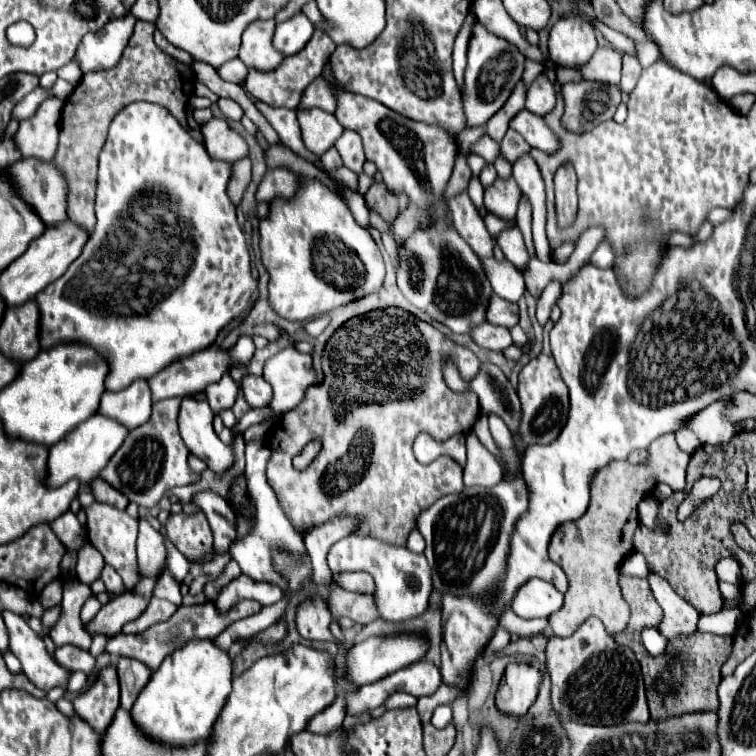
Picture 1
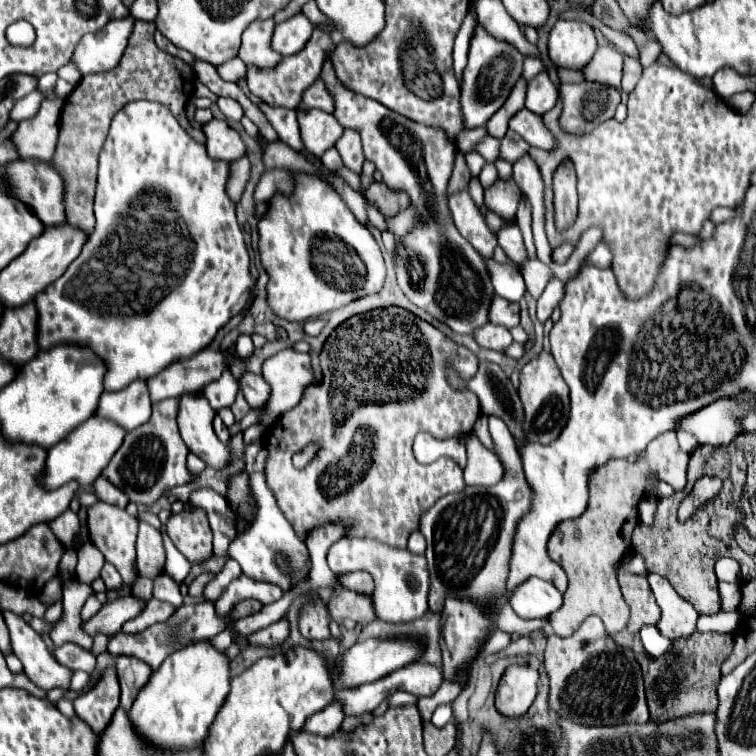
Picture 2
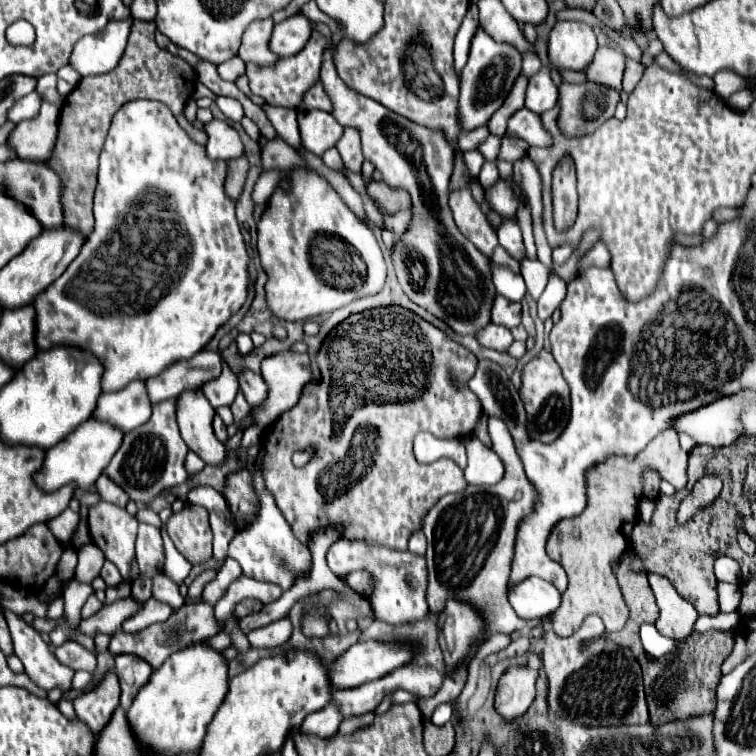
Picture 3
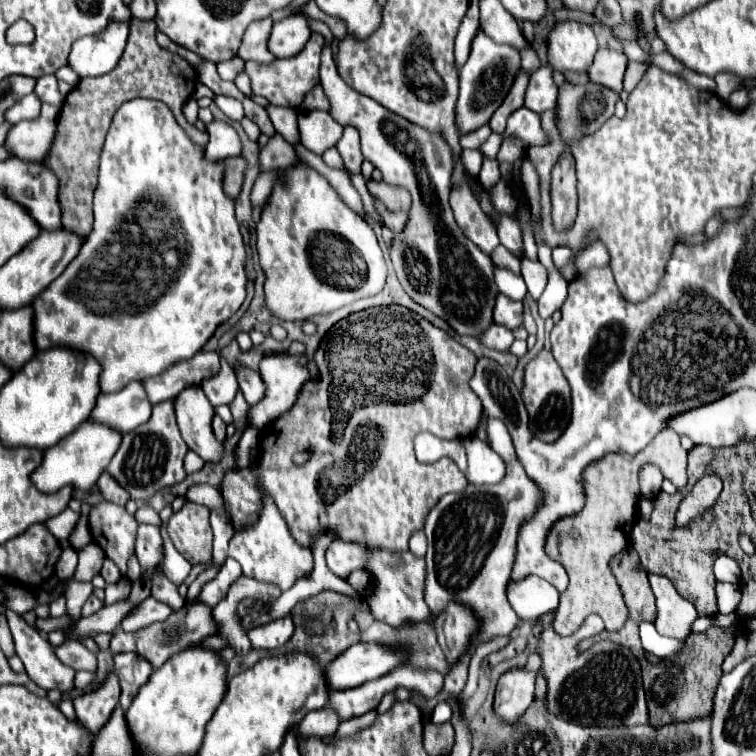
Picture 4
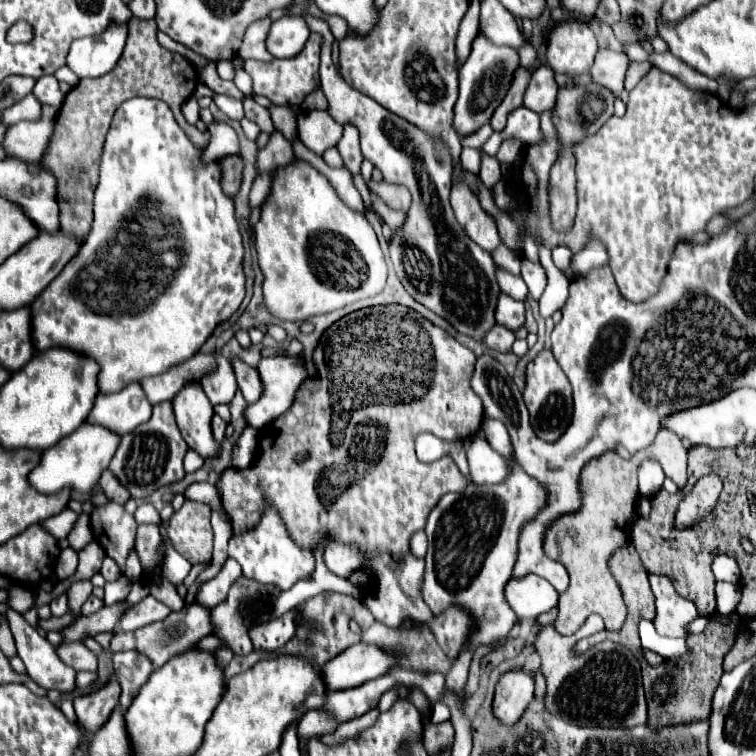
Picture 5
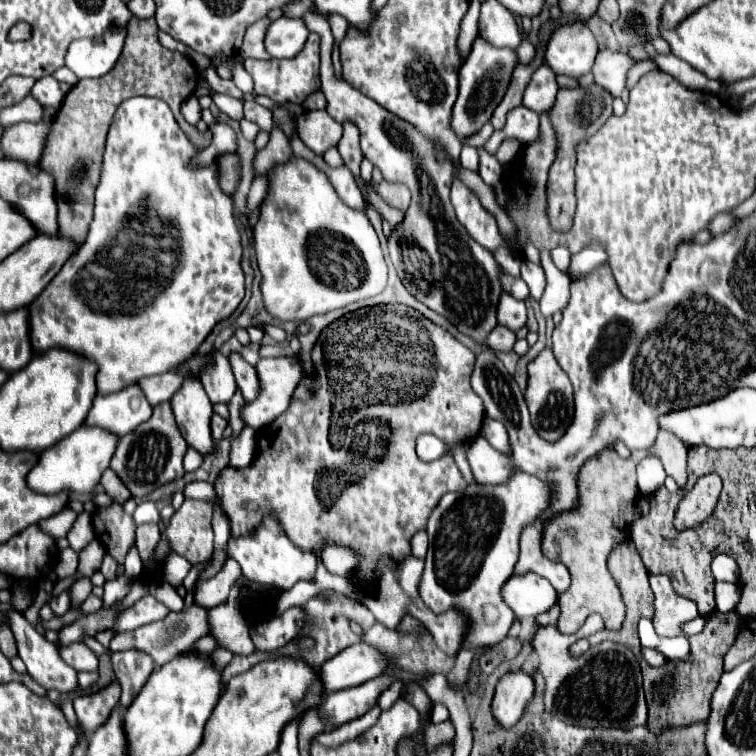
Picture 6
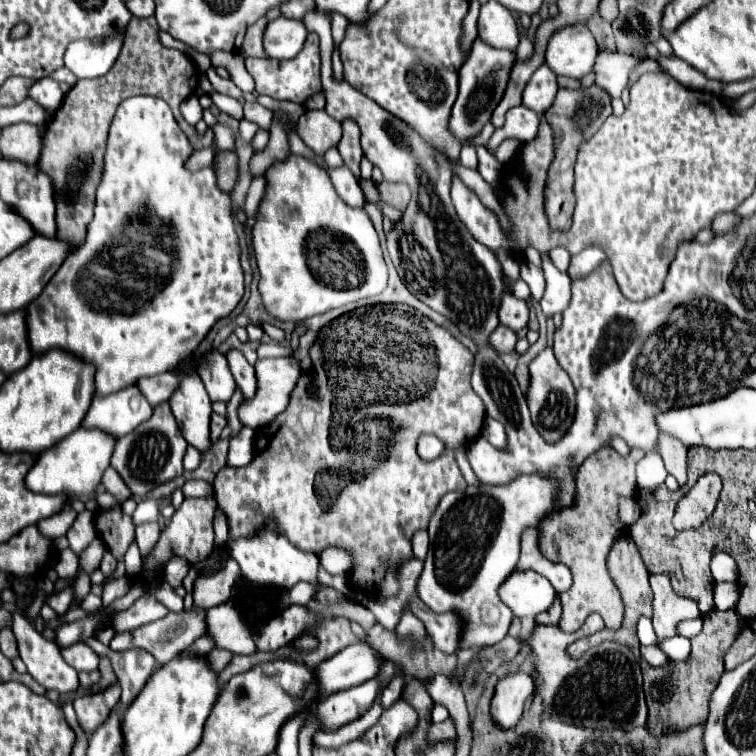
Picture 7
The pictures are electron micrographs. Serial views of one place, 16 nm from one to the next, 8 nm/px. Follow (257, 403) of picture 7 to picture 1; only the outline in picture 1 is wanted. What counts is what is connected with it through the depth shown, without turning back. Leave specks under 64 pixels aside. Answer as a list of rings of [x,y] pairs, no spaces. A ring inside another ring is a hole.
[[[292,346],[284,348],[264,364],[264,380],[272,386],[268,410],[282,414],[292,410],[304,398],[308,386],[316,384],[310,354],[300,354]]]

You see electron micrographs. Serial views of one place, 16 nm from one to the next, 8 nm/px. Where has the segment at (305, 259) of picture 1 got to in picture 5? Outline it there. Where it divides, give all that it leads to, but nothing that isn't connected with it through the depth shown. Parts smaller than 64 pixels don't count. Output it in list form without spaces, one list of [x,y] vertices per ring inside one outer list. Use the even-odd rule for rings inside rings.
[[[294,158],[290,164],[272,170],[270,194],[262,204],[260,220],[254,226],[254,238],[258,266],[264,276],[264,306],[278,320],[304,322],[316,314],[328,314],[356,300],[376,296],[386,286],[388,274],[384,254],[366,214],[348,208],[338,198],[328,178],[306,160]]]

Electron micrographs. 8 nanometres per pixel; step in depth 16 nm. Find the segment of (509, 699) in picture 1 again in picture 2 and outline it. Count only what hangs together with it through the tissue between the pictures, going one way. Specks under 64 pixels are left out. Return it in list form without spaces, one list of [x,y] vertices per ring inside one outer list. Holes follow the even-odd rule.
[[[508,666],[496,690],[496,710],[506,718],[524,716],[536,698],[536,682],[538,670],[528,666]]]

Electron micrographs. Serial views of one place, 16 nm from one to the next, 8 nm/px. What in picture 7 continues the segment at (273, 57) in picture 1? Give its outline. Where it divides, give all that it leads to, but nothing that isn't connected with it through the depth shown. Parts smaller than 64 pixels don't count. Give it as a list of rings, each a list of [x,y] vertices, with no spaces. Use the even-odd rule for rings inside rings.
[[[260,18],[256,24],[252,24],[246,32],[246,38],[244,38],[244,44],[240,48],[242,56],[266,56],[264,48],[262,48],[262,32],[266,28],[268,20],[266,18]]]

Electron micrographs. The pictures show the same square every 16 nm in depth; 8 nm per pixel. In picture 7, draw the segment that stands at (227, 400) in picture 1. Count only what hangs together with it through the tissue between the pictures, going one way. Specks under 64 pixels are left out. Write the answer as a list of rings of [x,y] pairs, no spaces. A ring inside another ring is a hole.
[[[208,350],[198,360],[198,374],[204,380],[210,400],[228,402],[236,390],[236,382],[230,374],[226,358],[218,350]]]

